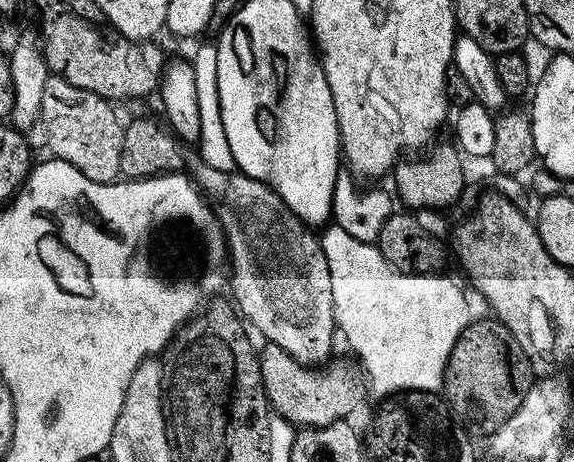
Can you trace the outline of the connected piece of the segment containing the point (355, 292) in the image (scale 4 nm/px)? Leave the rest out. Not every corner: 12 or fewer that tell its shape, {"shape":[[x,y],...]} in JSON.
{"shape":[[327,225],[334,322],[385,398],[441,393],[472,319],[445,274],[399,272]]}

